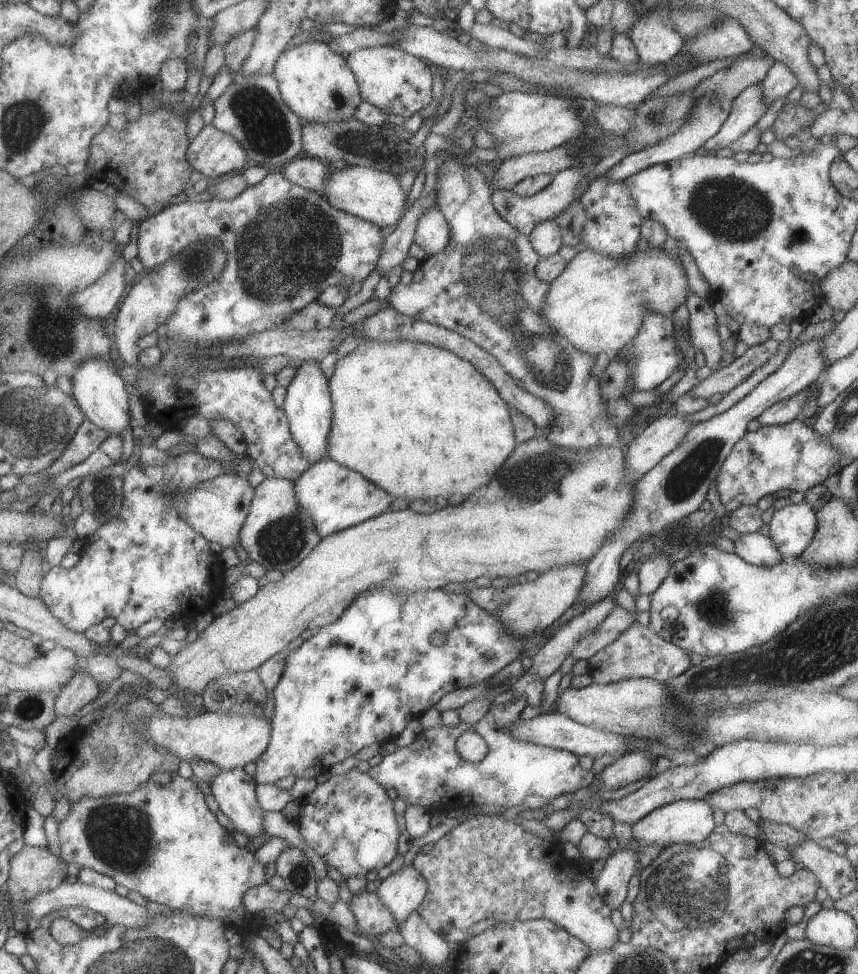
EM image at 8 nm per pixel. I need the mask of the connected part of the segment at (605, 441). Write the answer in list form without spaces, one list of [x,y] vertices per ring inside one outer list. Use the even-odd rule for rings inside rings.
[[[444,154],[440,158],[440,172],[438,178],[437,188],[439,190],[439,206],[446,214],[448,221],[451,223],[453,231],[453,240],[450,247],[441,254],[432,258],[427,257],[424,261],[426,279],[421,282],[414,282],[410,286],[406,284],[398,283],[390,295],[390,303],[403,314],[416,318],[417,320],[424,320],[431,324],[438,324],[439,326],[448,328],[449,330],[458,332],[473,342],[476,342],[479,346],[482,346],[485,350],[488,350],[491,354],[494,354],[502,365],[516,378],[519,385],[525,388],[532,395],[537,398],[543,399],[555,412],[555,421],[549,434],[543,433],[544,436],[548,436],[549,442],[552,445],[558,447],[564,447],[574,451],[594,451],[601,447],[612,447],[616,446],[619,437],[615,426],[609,421],[609,410],[607,409],[607,402],[603,400],[600,389],[600,380],[592,373],[593,365],[595,364],[595,358],[582,350],[579,350],[569,339],[556,333],[543,318],[543,307],[546,305],[548,294],[550,293],[551,284],[541,280],[537,276],[538,264],[543,260],[540,252],[536,250],[535,245],[530,237],[524,235],[516,226],[513,226],[510,221],[506,220],[499,210],[496,209],[493,195],[494,190],[489,184],[489,180],[482,174],[482,170],[478,170],[477,166],[467,166],[464,164],[458,164],[458,162],[452,161],[456,155]]]

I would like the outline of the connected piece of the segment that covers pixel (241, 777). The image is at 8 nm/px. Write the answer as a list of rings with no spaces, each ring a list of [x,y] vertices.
[[[243,767],[224,771],[212,783],[212,794],[236,829],[249,840],[266,834],[266,810],[260,803],[259,784]]]

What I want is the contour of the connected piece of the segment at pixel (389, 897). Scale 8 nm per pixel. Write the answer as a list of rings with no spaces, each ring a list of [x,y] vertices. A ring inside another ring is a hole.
[[[411,864],[380,881],[377,891],[402,928],[424,905],[429,894],[429,883],[424,874]]]

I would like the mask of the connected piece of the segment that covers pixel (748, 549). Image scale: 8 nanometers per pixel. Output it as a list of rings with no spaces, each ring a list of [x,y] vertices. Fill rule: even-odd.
[[[760,533],[744,534],[734,543],[737,556],[755,566],[772,567],[778,565],[784,558],[771,538]]]

